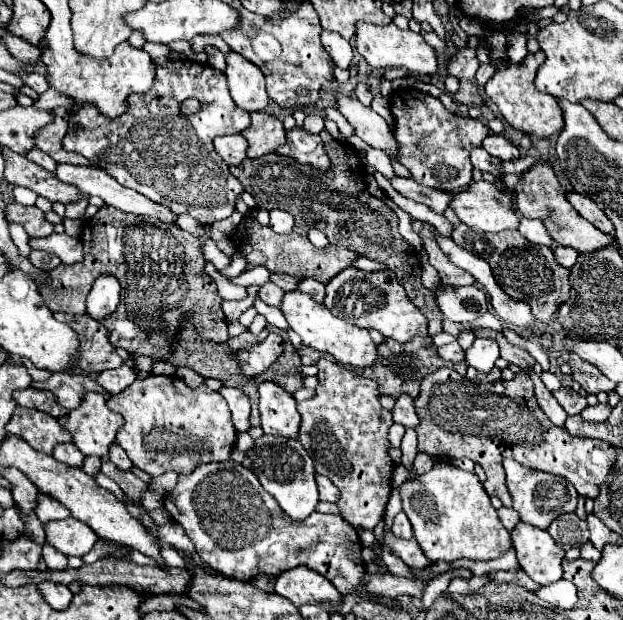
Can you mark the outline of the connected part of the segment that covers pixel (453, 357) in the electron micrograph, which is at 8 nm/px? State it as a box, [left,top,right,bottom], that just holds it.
[439,342,465,362]

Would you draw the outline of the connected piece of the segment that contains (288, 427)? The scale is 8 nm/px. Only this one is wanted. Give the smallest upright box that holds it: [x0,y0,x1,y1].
[259,382,301,438]

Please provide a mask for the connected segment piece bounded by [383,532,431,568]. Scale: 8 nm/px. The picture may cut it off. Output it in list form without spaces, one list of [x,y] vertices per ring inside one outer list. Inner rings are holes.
[[[385,532],[383,544],[389,546],[389,550],[397,558],[401,558],[409,568],[427,568],[431,564],[431,560],[425,558],[425,554],[419,548],[419,544],[417,544],[415,538],[411,538],[411,540],[399,540],[391,532]]]

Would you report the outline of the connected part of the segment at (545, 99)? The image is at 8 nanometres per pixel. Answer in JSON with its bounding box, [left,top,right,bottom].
[485,52,563,138]

